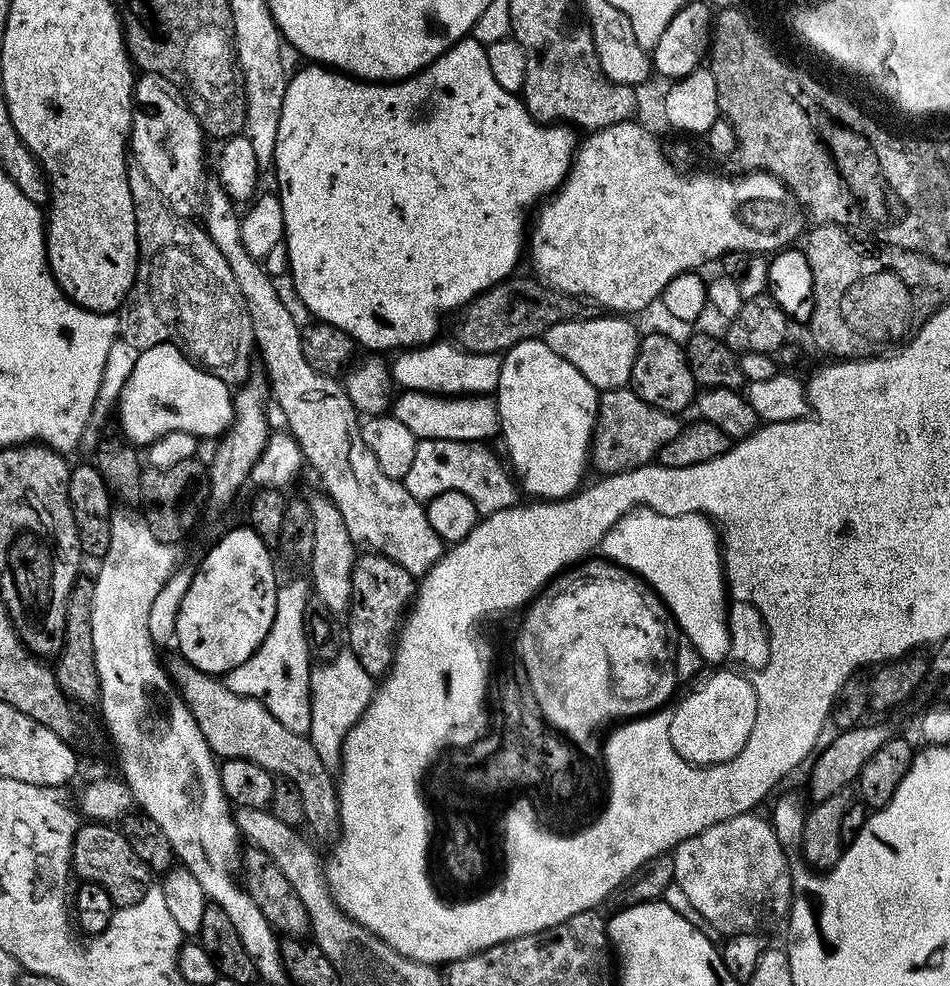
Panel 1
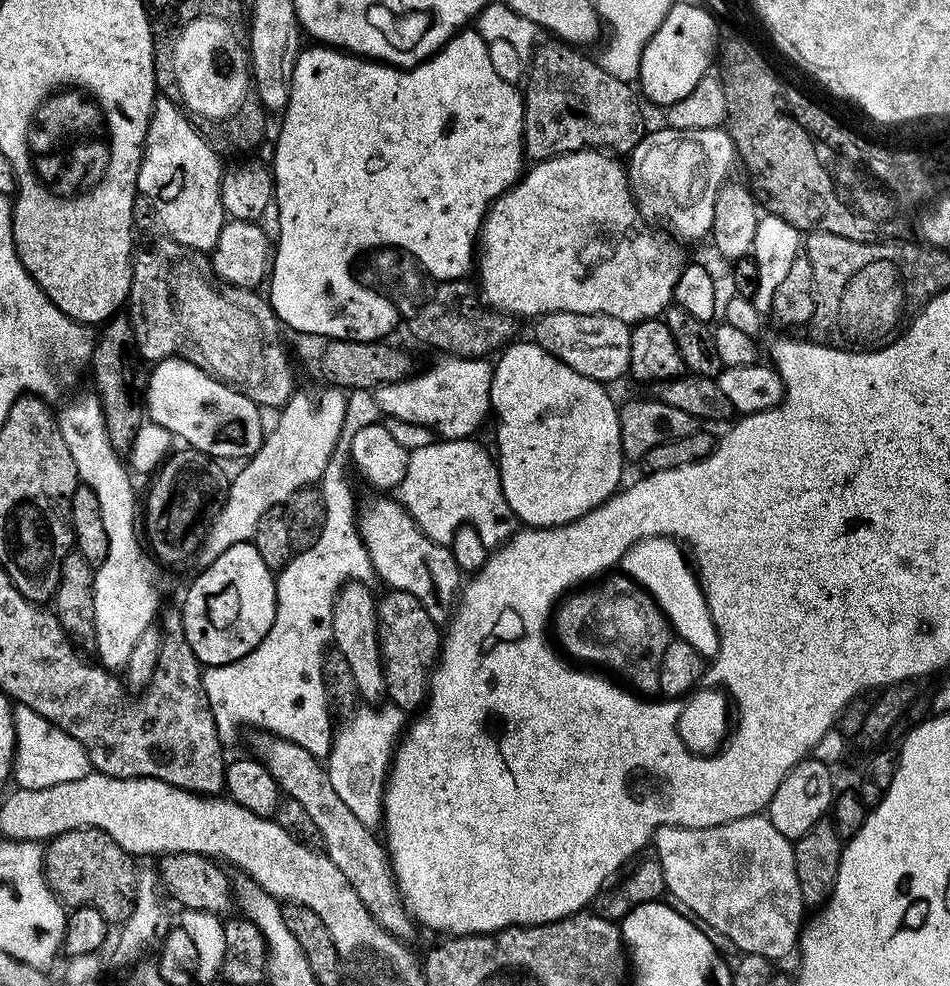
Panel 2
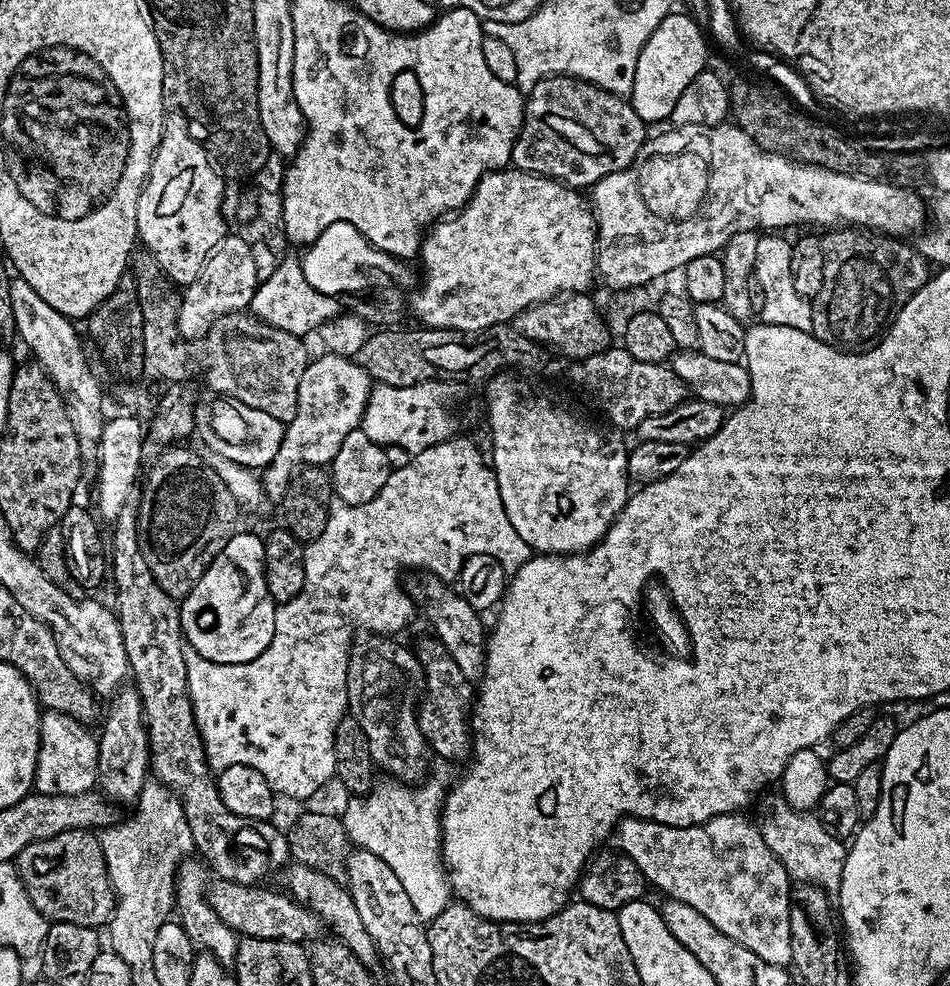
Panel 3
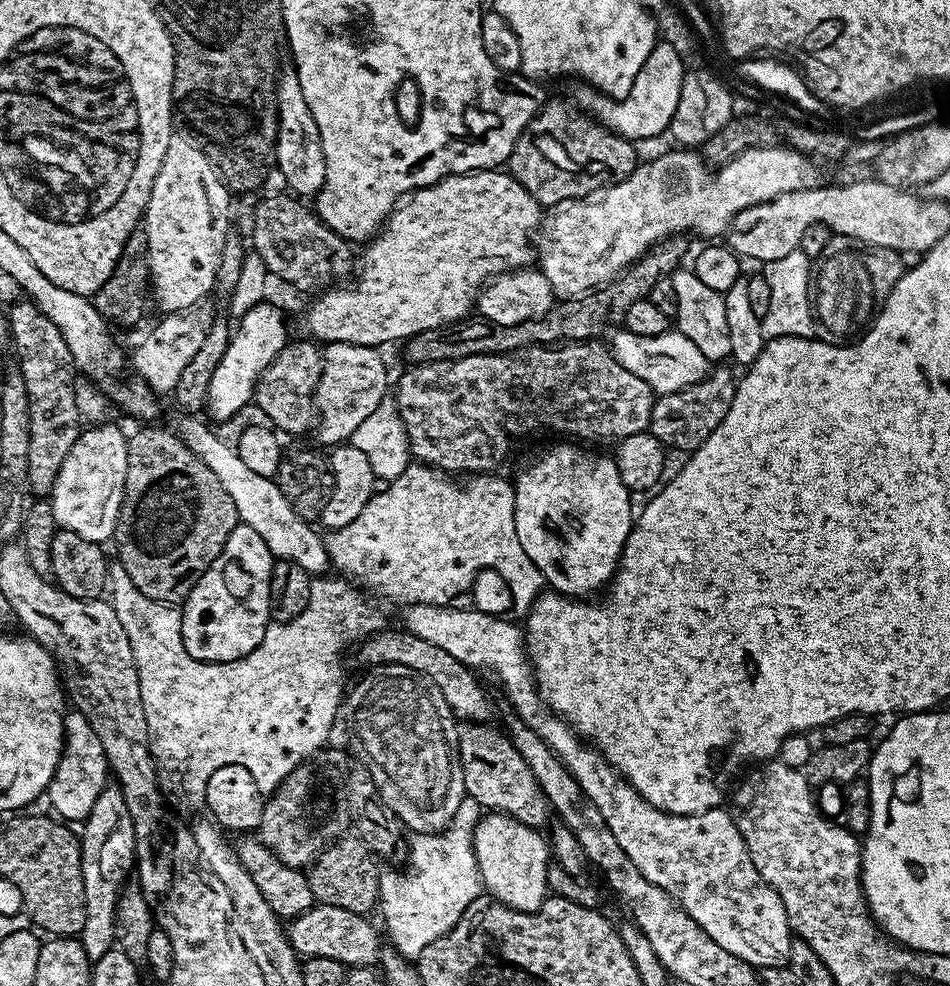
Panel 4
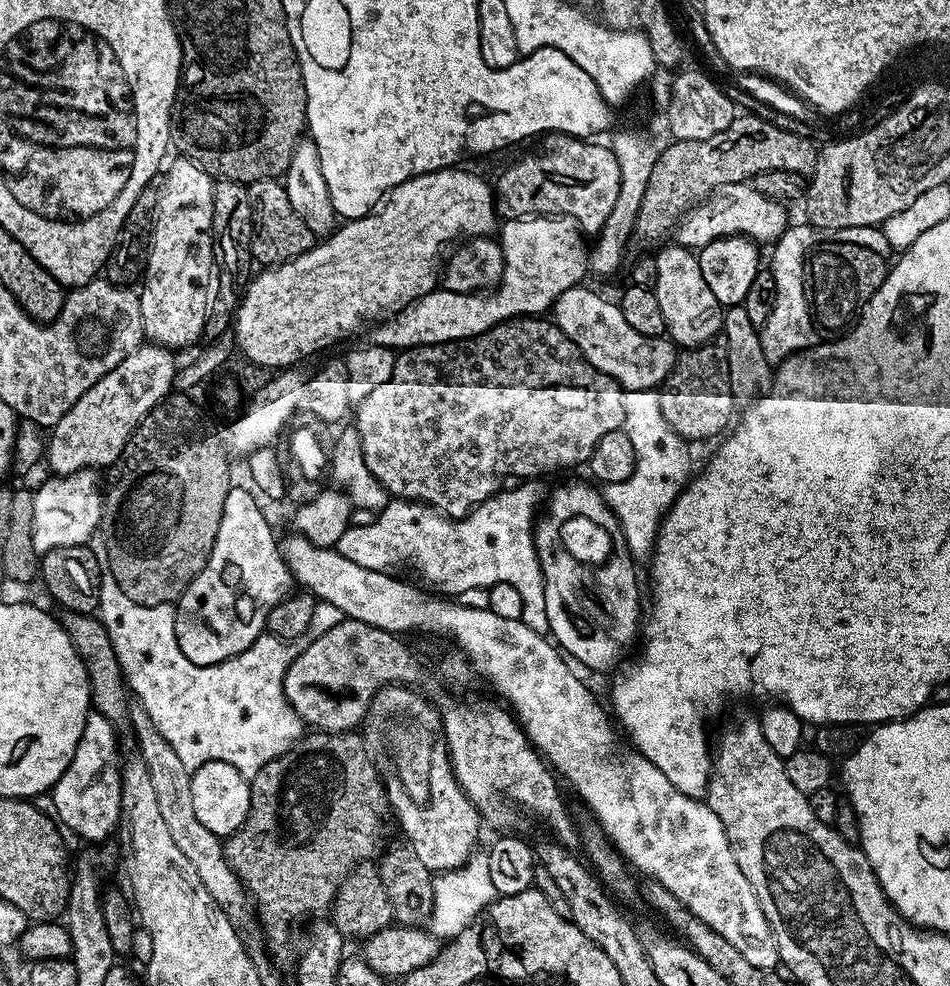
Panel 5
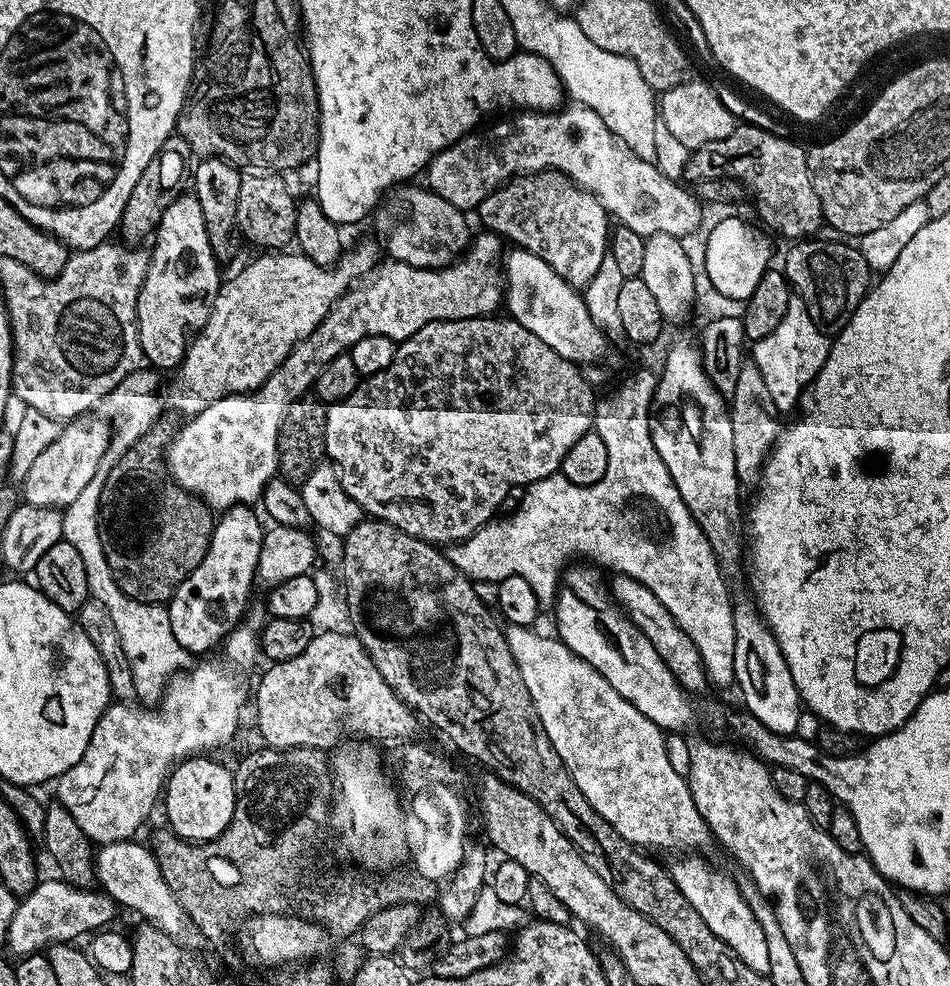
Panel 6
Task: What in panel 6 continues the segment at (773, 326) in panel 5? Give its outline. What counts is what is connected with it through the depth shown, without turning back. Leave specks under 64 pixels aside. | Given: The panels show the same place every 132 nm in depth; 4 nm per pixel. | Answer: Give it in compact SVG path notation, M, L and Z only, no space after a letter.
M793 295L792 301L786 306L786 318L778 322L778 330L774 330L774 334L766 334L766 338L755 341L750 348L751 363L758 366L758 374L762 374L766 390L770 390L772 405L777 413L791 413L799 405L804 389L818 374L818 370L822 370L829 347L829 333L821 332L810 318L802 298Z

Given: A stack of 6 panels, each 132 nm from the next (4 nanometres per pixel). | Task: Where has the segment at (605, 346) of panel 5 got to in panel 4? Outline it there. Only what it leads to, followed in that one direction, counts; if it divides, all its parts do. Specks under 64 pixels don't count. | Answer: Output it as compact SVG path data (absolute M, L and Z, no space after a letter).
M627 330L616 331L620 332L612 336L612 357L622 366L626 366L630 374L649 384L657 397L681 392L691 384L708 377L710 361L702 354L702 350L698 350L698 346L694 346L694 342L690 342L690 338L683 336L679 330L669 330L657 336L643 336Z

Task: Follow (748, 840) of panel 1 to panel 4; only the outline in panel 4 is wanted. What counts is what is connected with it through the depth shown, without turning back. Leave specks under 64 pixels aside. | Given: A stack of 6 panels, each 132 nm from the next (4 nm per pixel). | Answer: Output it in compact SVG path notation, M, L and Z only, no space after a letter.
M411 603L403 609L403 627L418 638L426 638L426 642L434 646L442 646L446 654L454 654L454 658L458 658L458 662L462 662L467 668L485 668L500 679L500 684L512 703L509 704L511 711L518 713L540 735L542 742L550 746L560 763L568 767L581 792L586 794L586 798L590 798L590 802L594 802L594 806L598 806L598 814L602 814L610 834L614 834L614 839L618 841L618 846L626 850L626 858L630 858L630 862L634 862L634 866L638 866L638 870L642 870L642 874L650 878L654 886L662 886L662 890L671 894L684 907L686 914L690 914L690 918L694 918L694 922L698 922L698 926L702 926L702 930L706 930L706 934L714 938L718 946L722 946L722 950L730 950L730 954L745 960L757 970L785 967L790 958L794 933L788 924L782 900L762 878L762 874L758 874L746 850L746 842L732 820L731 811L719 807L693 816L671 816L669 812L650 806L650 802L646 802L642 794L638 794L638 790L634 790L634 786L624 780L602 753L585 742L571 724L560 719L556 713L548 711L545 701L540 699L536 690L534 673L526 651L525 633L521 629L519 632L508 618L491 616L467 607L456 607Z

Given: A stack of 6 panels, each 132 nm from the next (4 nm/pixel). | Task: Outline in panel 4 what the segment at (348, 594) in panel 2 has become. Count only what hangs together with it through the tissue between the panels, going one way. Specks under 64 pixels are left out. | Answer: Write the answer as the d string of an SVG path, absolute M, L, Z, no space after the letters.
M373 664L346 696L346 716L382 802L413 833L442 833L464 800L456 751L457 717L420 673L401 664Z

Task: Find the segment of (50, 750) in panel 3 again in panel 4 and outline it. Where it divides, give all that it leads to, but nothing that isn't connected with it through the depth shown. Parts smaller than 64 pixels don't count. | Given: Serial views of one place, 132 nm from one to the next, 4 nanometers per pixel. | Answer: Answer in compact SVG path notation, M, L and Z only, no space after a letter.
M69 711L64 717L64 751L60 753L60 765L46 789L46 800L52 803L53 810L57 812L55 815L64 822L85 821L109 776L108 759L104 757L98 734L94 734L90 722L81 712Z

